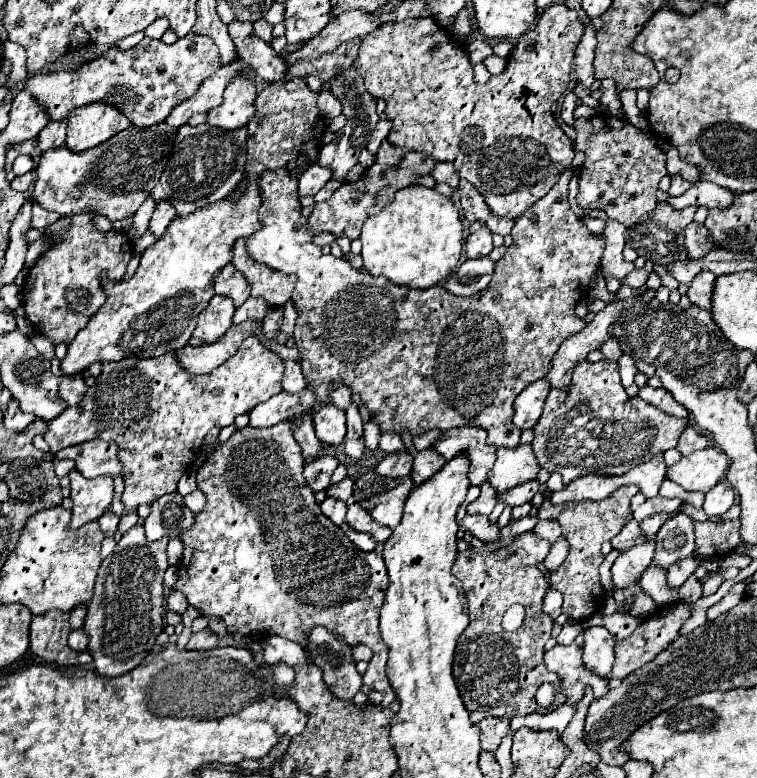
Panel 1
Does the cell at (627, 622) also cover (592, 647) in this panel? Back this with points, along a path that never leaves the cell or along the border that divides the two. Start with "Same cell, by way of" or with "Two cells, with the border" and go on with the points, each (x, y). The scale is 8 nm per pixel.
Two cells, with the border (584, 629), (586, 627), (599, 627), (607, 629), (609, 631), (609, 634), (616, 641)

